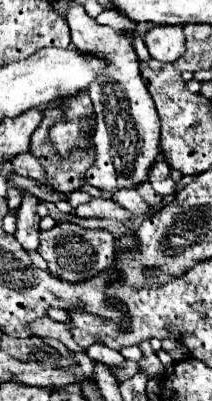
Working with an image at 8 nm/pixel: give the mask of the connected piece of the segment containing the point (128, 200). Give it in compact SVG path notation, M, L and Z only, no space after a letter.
M122 188L120 192L118 192L118 190L112 190L110 194L112 194L112 200L114 200L118 206L130 210L132 214L146 214L146 212L148 212L148 204L146 204L146 202L140 198L140 194L138 194L136 190L132 190L132 188Z

